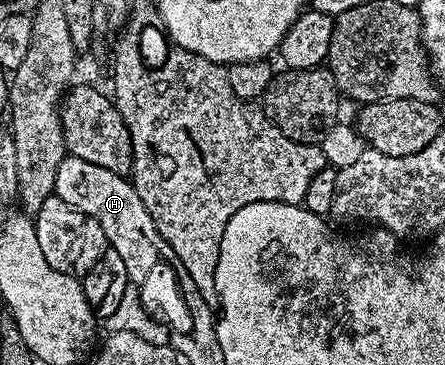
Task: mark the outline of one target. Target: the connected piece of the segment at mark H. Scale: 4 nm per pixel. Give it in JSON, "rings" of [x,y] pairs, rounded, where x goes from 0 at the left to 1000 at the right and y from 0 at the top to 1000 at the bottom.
{"rings":[[[153,422],[130,458],[124,532],[173,570],[189,597],[209,597],[225,614],[247,685],[272,704],[288,767],[297,778],[319,775],[346,726],[366,715],[380,721],[393,704],[387,677],[362,647],[342,589],[317,551],[301,499],[283,482]]]}

